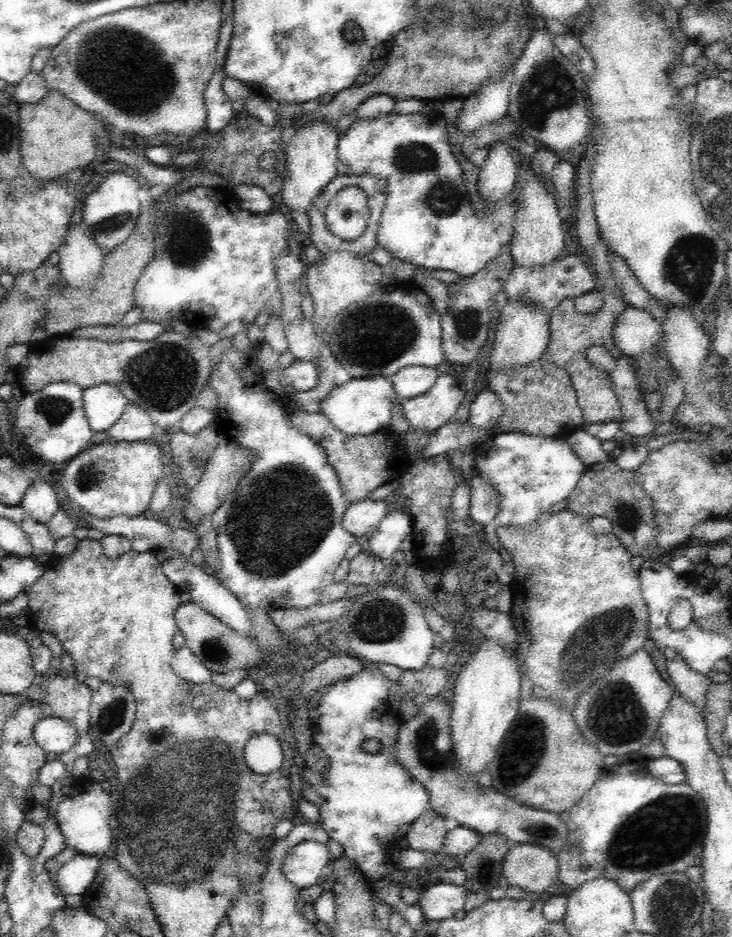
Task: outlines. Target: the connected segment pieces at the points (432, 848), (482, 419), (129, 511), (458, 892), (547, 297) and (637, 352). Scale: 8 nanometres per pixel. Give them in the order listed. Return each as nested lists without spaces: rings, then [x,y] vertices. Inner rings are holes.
[[[434,809],[424,811],[407,832],[409,847],[414,851],[436,853],[441,850],[448,832],[444,825],[444,817]]]
[[[490,388],[479,391],[474,402],[470,407],[469,422],[476,429],[484,429],[490,431],[504,415],[504,404],[500,401],[500,397]]]
[[[108,442],[108,444],[94,444],[70,460],[62,474],[62,488],[68,494],[65,498],[71,500],[74,506],[79,506],[84,512],[96,518],[110,518],[116,514],[138,516],[149,508],[149,502],[154,495],[157,485],[167,479],[173,481],[176,469],[169,469],[161,462],[159,446],[146,442]]]
[[[440,880],[421,892],[418,905],[426,921],[442,921],[453,918],[459,910],[464,909],[467,893],[468,890],[464,886],[456,886]]]
[[[562,254],[550,264],[540,264],[540,266],[514,266],[508,280],[503,284],[503,290],[509,300],[519,298],[526,304],[539,304],[545,308],[554,309],[560,302],[571,298],[574,300],[581,294],[594,290],[596,279],[592,271],[588,270],[588,265],[582,261],[578,254]]]
[[[628,307],[617,318],[614,342],[624,356],[638,360],[651,357],[655,346],[662,342],[663,329],[644,308]]]

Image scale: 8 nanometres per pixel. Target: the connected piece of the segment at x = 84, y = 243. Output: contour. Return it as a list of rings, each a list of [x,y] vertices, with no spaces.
[[[83,220],[69,226],[57,253],[61,277],[77,288],[84,288],[96,280],[105,256]]]

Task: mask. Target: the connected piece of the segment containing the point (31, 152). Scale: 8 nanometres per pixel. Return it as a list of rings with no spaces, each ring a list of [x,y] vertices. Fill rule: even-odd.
[[[52,89],[40,102],[20,104],[19,108],[20,155],[22,165],[30,175],[43,181],[54,181],[84,172],[98,162],[100,152],[96,136],[104,124],[95,114],[81,109]]]

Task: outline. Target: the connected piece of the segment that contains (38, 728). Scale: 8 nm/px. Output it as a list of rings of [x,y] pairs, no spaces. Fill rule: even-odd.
[[[57,716],[42,717],[33,730],[38,746],[47,753],[61,755],[76,744],[78,731],[68,720]]]

